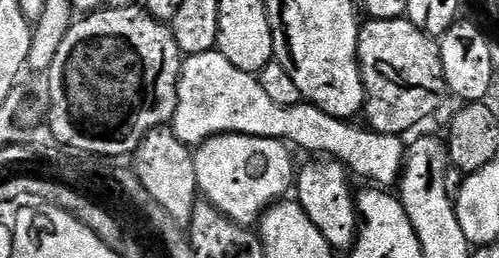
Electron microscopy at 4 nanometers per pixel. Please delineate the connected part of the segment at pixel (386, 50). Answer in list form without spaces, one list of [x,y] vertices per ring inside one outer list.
[[[407,17],[361,23],[358,67],[362,70],[362,83],[366,89],[364,122],[377,134],[406,136],[413,126],[432,117],[448,98],[438,42],[416,28]]]

